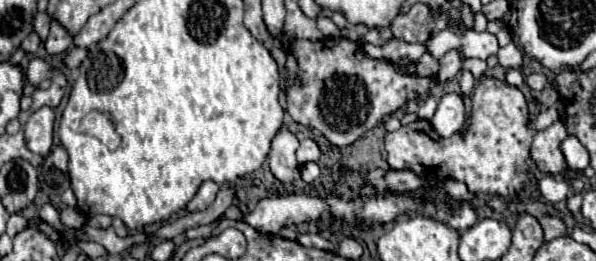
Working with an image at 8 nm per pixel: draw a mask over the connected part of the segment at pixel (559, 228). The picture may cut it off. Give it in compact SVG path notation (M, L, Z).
M544 215L538 219L540 225L542 225L542 231L544 231L544 241L552 241L556 237L562 237L566 233L566 225L558 219L558 217L552 217L552 215Z

